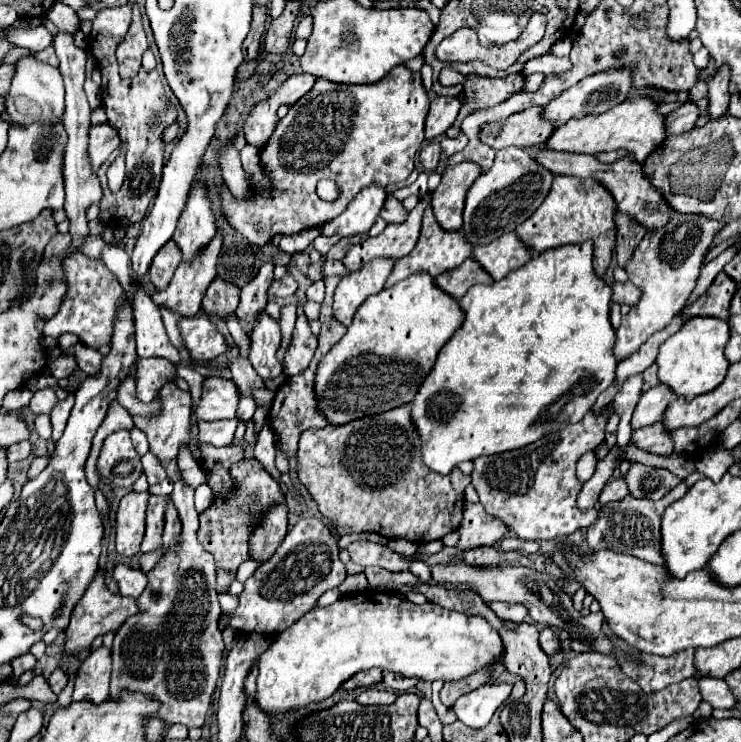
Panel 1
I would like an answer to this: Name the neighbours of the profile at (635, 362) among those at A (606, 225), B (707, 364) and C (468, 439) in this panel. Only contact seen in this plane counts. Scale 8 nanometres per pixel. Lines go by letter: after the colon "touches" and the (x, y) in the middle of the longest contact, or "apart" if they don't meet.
A: apart
B: touches (667, 338)
C: touches (615, 372)

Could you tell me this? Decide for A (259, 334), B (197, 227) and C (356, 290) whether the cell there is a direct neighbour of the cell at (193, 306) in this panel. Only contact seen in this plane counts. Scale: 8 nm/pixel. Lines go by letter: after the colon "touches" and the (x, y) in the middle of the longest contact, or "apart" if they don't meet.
A: apart
B: touches (200, 252)
C: apart

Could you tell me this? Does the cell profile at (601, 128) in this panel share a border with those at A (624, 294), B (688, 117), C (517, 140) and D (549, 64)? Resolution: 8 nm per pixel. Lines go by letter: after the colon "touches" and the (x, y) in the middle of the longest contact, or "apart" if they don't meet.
A: apart
B: touches (664, 127)
C: touches (550, 134)
D: apart

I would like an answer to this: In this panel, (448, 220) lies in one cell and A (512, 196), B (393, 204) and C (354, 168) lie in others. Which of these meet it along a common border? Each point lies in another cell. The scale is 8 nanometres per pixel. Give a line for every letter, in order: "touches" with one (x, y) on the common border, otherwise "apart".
A: touches (464, 200)
B: apart
C: apart

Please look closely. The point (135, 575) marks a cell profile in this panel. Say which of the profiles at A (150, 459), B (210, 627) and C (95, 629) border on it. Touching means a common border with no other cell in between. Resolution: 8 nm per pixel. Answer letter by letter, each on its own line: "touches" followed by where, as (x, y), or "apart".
A: apart
B: touches (145, 587)
C: touches (127, 596)

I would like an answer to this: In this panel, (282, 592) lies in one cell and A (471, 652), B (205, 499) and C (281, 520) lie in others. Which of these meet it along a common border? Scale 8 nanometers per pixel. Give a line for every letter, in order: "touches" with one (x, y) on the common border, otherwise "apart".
A: touches (294, 622)
B: apart
C: touches (276, 548)

